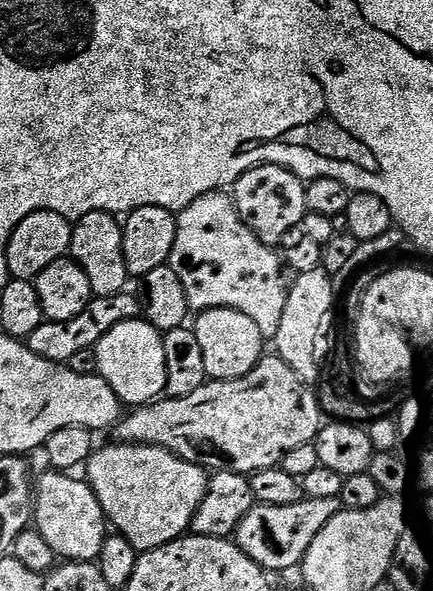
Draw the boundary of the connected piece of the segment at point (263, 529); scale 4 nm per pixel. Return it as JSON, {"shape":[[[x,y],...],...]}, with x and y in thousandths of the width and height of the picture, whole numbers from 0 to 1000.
{"shape":[[[695,843],[679,853],[651,853],[649,856],[584,856],[577,866],[568,866],[568,880],[545,895],[540,915],[577,948],[610,959],[621,968],[635,964],[677,964],[702,949],[716,920],[725,920],[725,907],[762,887],[774,870],[785,868],[790,858],[783,843],[762,846],[725,846],[723,843]]]}

